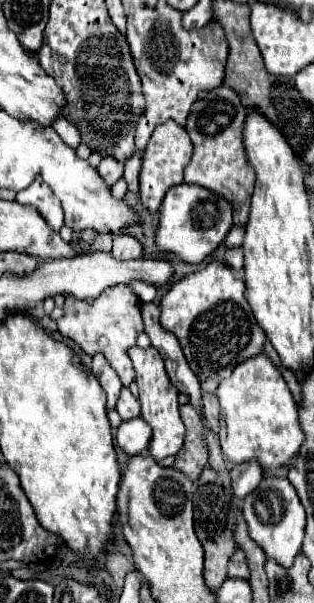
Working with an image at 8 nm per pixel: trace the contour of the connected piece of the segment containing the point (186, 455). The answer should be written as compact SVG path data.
M191 404L181 406L181 418L185 422L185 444L175 456L173 466L195 482L203 470L203 458L207 458L207 450L203 450L201 418L191 410Z

